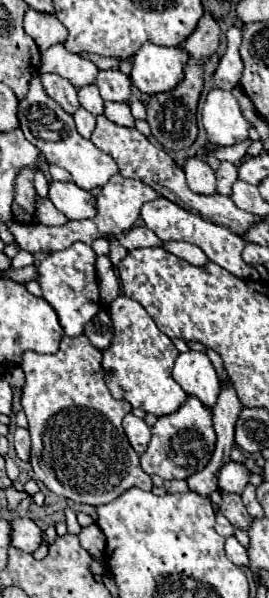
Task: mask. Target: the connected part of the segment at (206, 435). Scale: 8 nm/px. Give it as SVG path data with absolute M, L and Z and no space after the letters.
M189 398L177 412L159 416L155 426L151 428L149 448L141 454L141 468L147 474L157 474L163 480L173 478L189 478L191 474L205 468L215 450L215 430L211 422L211 408L203 406L199 398Z

